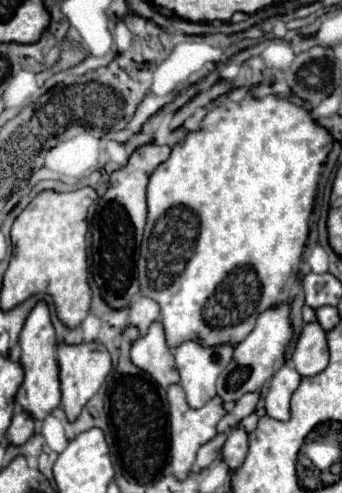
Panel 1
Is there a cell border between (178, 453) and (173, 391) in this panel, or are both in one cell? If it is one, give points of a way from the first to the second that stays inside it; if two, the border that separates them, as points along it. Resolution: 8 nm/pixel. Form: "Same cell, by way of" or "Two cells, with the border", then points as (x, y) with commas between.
Same cell, by way of (176, 422)

